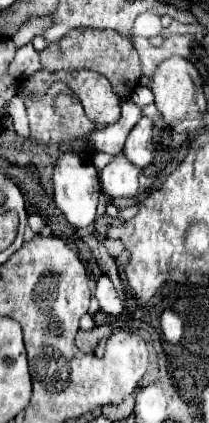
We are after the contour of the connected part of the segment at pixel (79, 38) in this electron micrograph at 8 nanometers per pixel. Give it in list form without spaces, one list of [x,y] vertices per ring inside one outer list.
[[[72,29],[68,35],[64,35],[58,43],[48,45],[44,51],[40,51],[40,63],[46,71],[80,71],[90,69],[98,71],[108,77],[112,87],[116,89],[118,97],[128,97],[132,93],[142,77],[142,63],[136,53],[136,47],[130,37],[124,37],[112,29]]]

